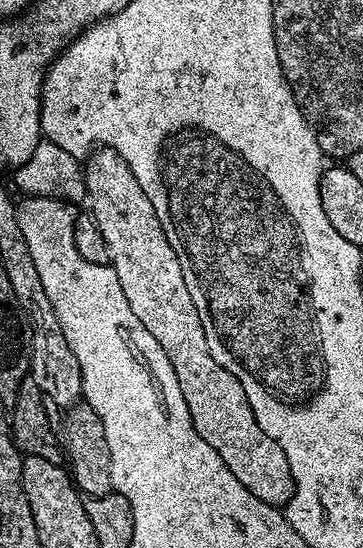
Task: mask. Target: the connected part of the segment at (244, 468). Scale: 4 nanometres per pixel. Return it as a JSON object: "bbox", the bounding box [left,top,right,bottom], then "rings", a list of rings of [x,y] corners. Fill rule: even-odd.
{"bbox":[83,146,293,506],"rings":[[[108,146],[98,147],[89,153],[83,164],[85,170],[85,194],[87,204],[90,204],[91,214],[107,242],[109,258],[115,270],[119,274],[119,282],[123,284],[123,294],[127,294],[127,302],[134,312],[135,318],[155,334],[155,342],[163,346],[163,354],[171,362],[175,370],[175,378],[179,378],[179,390],[183,390],[183,398],[187,402],[187,410],[191,414],[191,422],[207,442],[223,458],[227,470],[255,494],[263,502],[274,506],[284,506],[293,497],[293,475],[291,466],[283,454],[283,446],[272,443],[267,430],[259,422],[259,414],[248,402],[247,390],[243,390],[242,383],[228,368],[220,365],[220,360],[214,356],[210,349],[209,332],[204,327],[201,313],[196,309],[193,301],[192,288],[187,282],[183,282],[184,271],[179,266],[179,258],[175,250],[171,250],[171,242],[167,242],[167,234],[163,234],[163,226],[147,198],[143,194],[143,186],[135,182],[135,174],[131,174],[131,166],[119,155],[114,148]]]}

